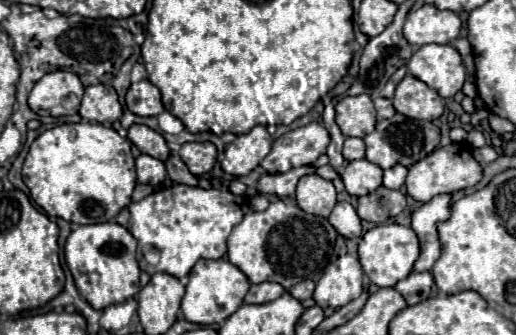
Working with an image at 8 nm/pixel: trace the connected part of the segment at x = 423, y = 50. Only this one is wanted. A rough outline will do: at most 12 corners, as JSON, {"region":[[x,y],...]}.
{"region":[[450,44],[420,46],[408,74],[442,98],[462,90],[466,70]]}

